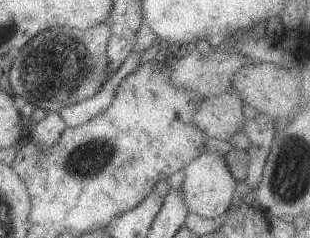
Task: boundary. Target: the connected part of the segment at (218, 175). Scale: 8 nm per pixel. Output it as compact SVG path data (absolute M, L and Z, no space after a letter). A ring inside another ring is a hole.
M204 150L198 157L190 160L182 171L183 182L181 183L182 189L182 201L184 201L184 207L188 213L194 213L198 217L204 219L214 219L221 213L228 210L229 205L235 198L236 181L226 165L226 159L224 154L218 153L218 151Z

